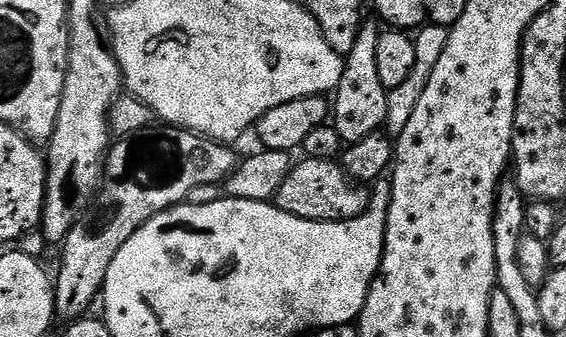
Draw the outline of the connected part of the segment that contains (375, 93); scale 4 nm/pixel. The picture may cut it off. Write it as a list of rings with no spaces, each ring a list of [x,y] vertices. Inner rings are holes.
[[[369,23],[362,24],[359,35],[355,39],[355,47],[351,47],[351,51],[344,54],[345,66],[343,67],[343,79],[339,79],[337,88],[331,97],[331,124],[333,130],[340,135],[342,142],[346,146],[359,143],[359,139],[367,139],[367,135],[378,132],[384,126],[387,119],[387,99],[389,90],[383,87],[382,81],[379,79],[379,59],[375,56],[375,47],[379,29]]]

